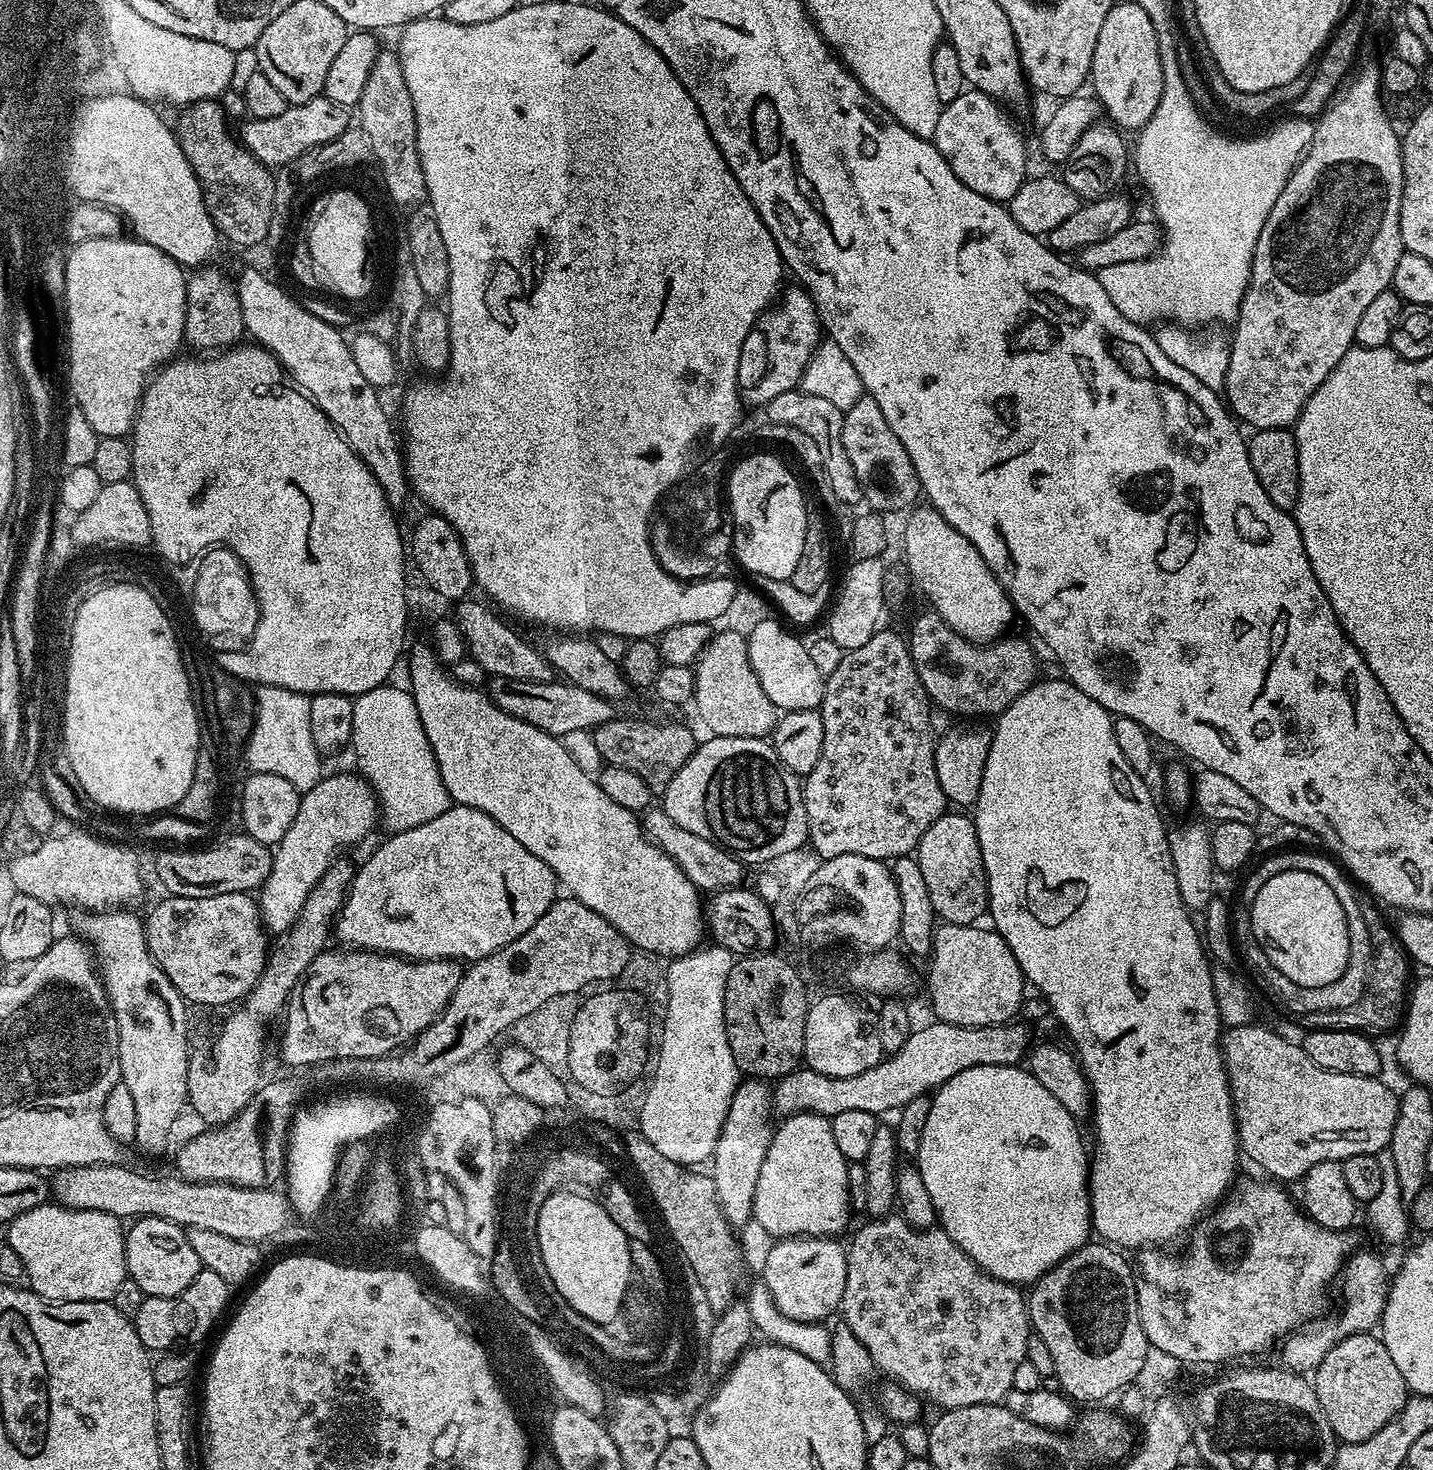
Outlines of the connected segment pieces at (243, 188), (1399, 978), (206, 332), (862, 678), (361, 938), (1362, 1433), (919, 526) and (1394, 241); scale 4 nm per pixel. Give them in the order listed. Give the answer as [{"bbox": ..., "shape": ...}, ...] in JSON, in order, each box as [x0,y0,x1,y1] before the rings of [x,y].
[{"bbox":[176,99,275,246],"shape":[[[211,99],[185,107],[176,125],[177,140],[196,172],[207,209],[220,229],[221,237],[238,246],[263,245],[273,216],[275,175],[267,165],[254,158],[233,133],[230,135],[226,116],[219,104]]]},{"bbox":[1318,907,1410,1034],"shape":[[[1379,907],[1364,908],[1365,920],[1368,923],[1370,938],[1373,946],[1373,960],[1371,980],[1368,981],[1368,989],[1360,1001],[1354,1002],[1346,1009],[1338,1009],[1333,1012],[1323,1012],[1318,1017],[1320,1028],[1341,1028],[1347,1032],[1363,1032],[1365,1034],[1377,1034],[1376,1032],[1388,1032],[1392,1027],[1399,1025],[1406,1015],[1406,997],[1410,992],[1410,980],[1408,984],[1408,968],[1410,961],[1400,946],[1400,941],[1390,929],[1384,925],[1380,917]]]},{"bbox":[184,266,246,354],"shape":[[[201,266],[188,276],[186,286],[186,322],[184,323],[184,339],[189,349],[200,354],[215,354],[225,348],[239,345],[245,339],[246,329],[244,326],[244,315],[240,299],[236,293],[233,277],[228,277],[220,268],[213,266]]]},{"bbox":[803,630,946,862],"shape":[[[878,630],[870,638],[870,642],[858,646],[854,650],[844,652],[841,660],[837,662],[836,669],[827,673],[824,681],[824,697],[819,706],[819,714],[822,718],[822,730],[824,741],[822,742],[822,758],[810,774],[803,777],[804,805],[806,806],[806,818],[808,819],[808,840],[810,848],[817,852],[820,860],[838,858],[838,854],[862,854],[862,858],[874,858],[885,862],[894,862],[899,856],[915,853],[920,844],[922,834],[934,826],[939,816],[945,815],[946,799],[939,786],[937,771],[935,770],[936,740],[930,726],[930,714],[934,711],[933,705],[928,699],[926,690],[918,678],[918,670],[912,661],[912,655],[908,649],[908,641],[903,635],[896,632],[884,632]]]},{"bbox":[335,803,558,962],"shape":[[[453,803],[442,814],[438,814],[438,818],[430,818],[430,822],[422,822],[422,826],[414,826],[410,830],[391,833],[387,838],[389,840],[382,841],[373,850],[372,857],[361,868],[359,865],[355,869],[352,885],[348,887],[348,897],[345,898],[340,915],[336,918],[335,939],[340,939],[344,943],[341,945],[347,946],[349,949],[383,952],[386,956],[403,956],[405,960],[475,962],[502,950],[502,946],[506,946],[510,942],[514,942],[514,938],[526,934],[526,930],[530,930],[530,926],[534,926],[534,922],[538,922],[538,918],[542,918],[542,914],[546,914],[546,910],[553,900],[557,899],[558,881],[550,870],[550,866],[546,866],[546,862],[542,862],[542,858],[534,858],[534,854],[530,854],[530,850],[526,850],[526,846],[522,846],[522,842],[518,842],[518,838],[514,838],[509,832],[502,830],[502,826],[498,826],[498,822],[494,822],[494,818],[490,818],[490,814],[482,814],[482,810],[477,808]]]},{"bbox":[1314,1332,1410,1444],"shape":[[[1372,1332],[1339,1340],[1314,1370],[1314,1387],[1332,1433],[1337,1441],[1346,1444],[1362,1442],[1378,1434],[1386,1422],[1400,1413],[1410,1395],[1406,1378],[1402,1378],[1398,1366],[1394,1366],[1390,1350],[1386,1350],[1383,1340]]]},{"bbox":[903,507,1014,644],"shape":[[[917,507],[904,524],[903,567],[911,583],[915,587],[917,584],[921,594],[932,603],[929,604],[931,611],[937,612],[950,630],[971,644],[990,644],[1001,639],[1011,629],[1008,627],[1012,624],[1012,616],[1014,620],[1010,598],[975,546],[958,534],[935,508],[923,507]]]},{"bbox":[1222,68,1405,430],"shape":[[[1362,68],[1320,113],[1308,151],[1278,194],[1278,202],[1274,202],[1274,210],[1258,234],[1250,282],[1234,321],[1236,330],[1230,335],[1229,366],[1222,391],[1233,417],[1248,423],[1252,430],[1291,429],[1295,425],[1314,390],[1326,382],[1334,366],[1356,344],[1358,322],[1370,301],[1391,289],[1394,266],[1405,252],[1400,225],[1402,136],[1384,109],[1381,69]]]}]

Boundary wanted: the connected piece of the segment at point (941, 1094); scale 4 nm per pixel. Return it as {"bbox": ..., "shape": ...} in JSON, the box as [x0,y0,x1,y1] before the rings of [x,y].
{"bbox":[914,1064,1094,1286],"shape":[[[999,1064],[998,1066],[974,1066],[970,1070],[962,1070],[962,1074],[954,1074],[954,1078],[950,1078],[944,1084],[941,1084],[931,1097],[931,1101],[930,1114],[926,1117],[926,1126],[922,1130],[922,1142],[918,1145],[914,1163],[917,1170],[922,1174],[922,1182],[926,1185],[926,1190],[930,1194],[930,1199],[934,1201],[934,1210],[936,1211],[939,1227],[943,1228],[944,1233],[947,1234],[950,1239],[952,1239],[953,1242],[955,1242],[955,1244],[983,1270],[983,1272],[987,1272],[988,1275],[998,1278],[1007,1284],[1031,1286],[1035,1284],[1037,1280],[1041,1280],[1058,1262],[1062,1262],[1067,1256],[1074,1254],[1079,1248],[1083,1248],[1085,1244],[1089,1243],[1090,1237],[1094,1232],[1092,1227],[1092,1207],[1088,1201],[1088,1170],[1090,1167],[1090,1156],[1086,1151],[1086,1144],[1084,1148],[1083,1138],[1080,1137],[1080,1128],[1076,1125],[1079,1124],[1077,1117],[1073,1116],[1070,1110],[1066,1110],[1066,1106],[1062,1106],[1062,1102],[1058,1102],[1058,1098],[1054,1098],[1054,1094],[1050,1094],[1050,1090],[1046,1090],[1046,1086],[1042,1086],[1042,1082],[1038,1082],[1038,1078],[1034,1078],[1030,1075],[1027,1067],[1014,1064]]]}

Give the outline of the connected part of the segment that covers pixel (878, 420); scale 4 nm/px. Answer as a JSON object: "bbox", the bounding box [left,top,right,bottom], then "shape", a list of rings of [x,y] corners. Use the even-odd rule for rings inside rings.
{"bbox":[842,394,921,514],"shape":[[[867,394],[860,396],[858,402],[844,413],[842,446],[846,446],[850,466],[854,466],[854,474],[858,474],[863,503],[871,511],[881,514],[900,512],[903,508],[911,509],[917,503],[915,500],[921,499],[920,479],[914,470],[914,462],[910,462],[910,454],[906,454],[906,446],[898,442],[882,410],[878,410],[878,402]]]}

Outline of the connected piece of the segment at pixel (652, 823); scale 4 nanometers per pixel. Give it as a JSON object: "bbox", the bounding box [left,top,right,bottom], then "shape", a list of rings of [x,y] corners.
{"bbox":[642,810,746,894],"shape":[[[663,810],[652,811],[645,811],[642,816],[645,836],[670,858],[674,858],[674,862],[686,874],[686,878],[690,878],[690,882],[701,893],[715,894],[724,888],[738,888],[745,883],[746,865],[743,860],[706,838],[698,838],[698,834],[690,834],[690,830],[682,830],[682,826],[674,823]]]}

